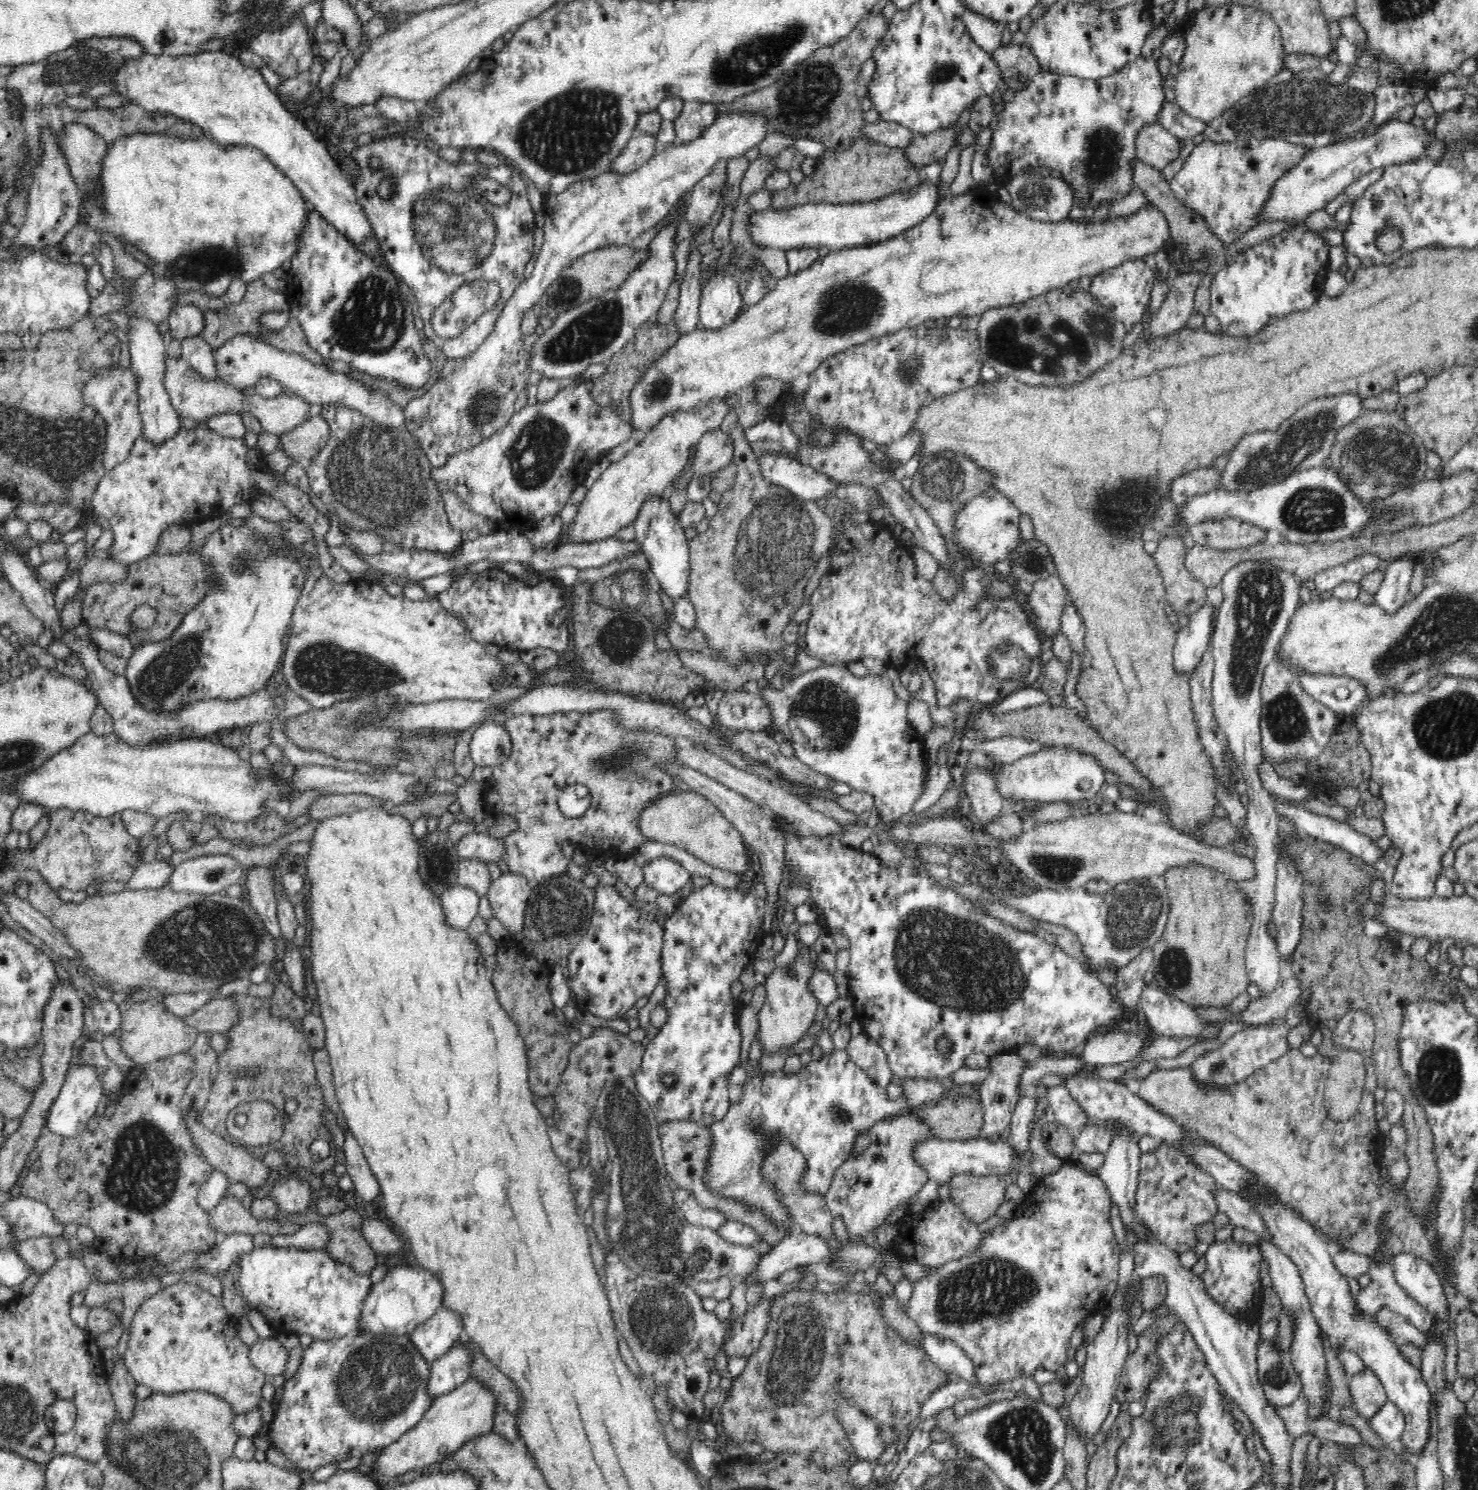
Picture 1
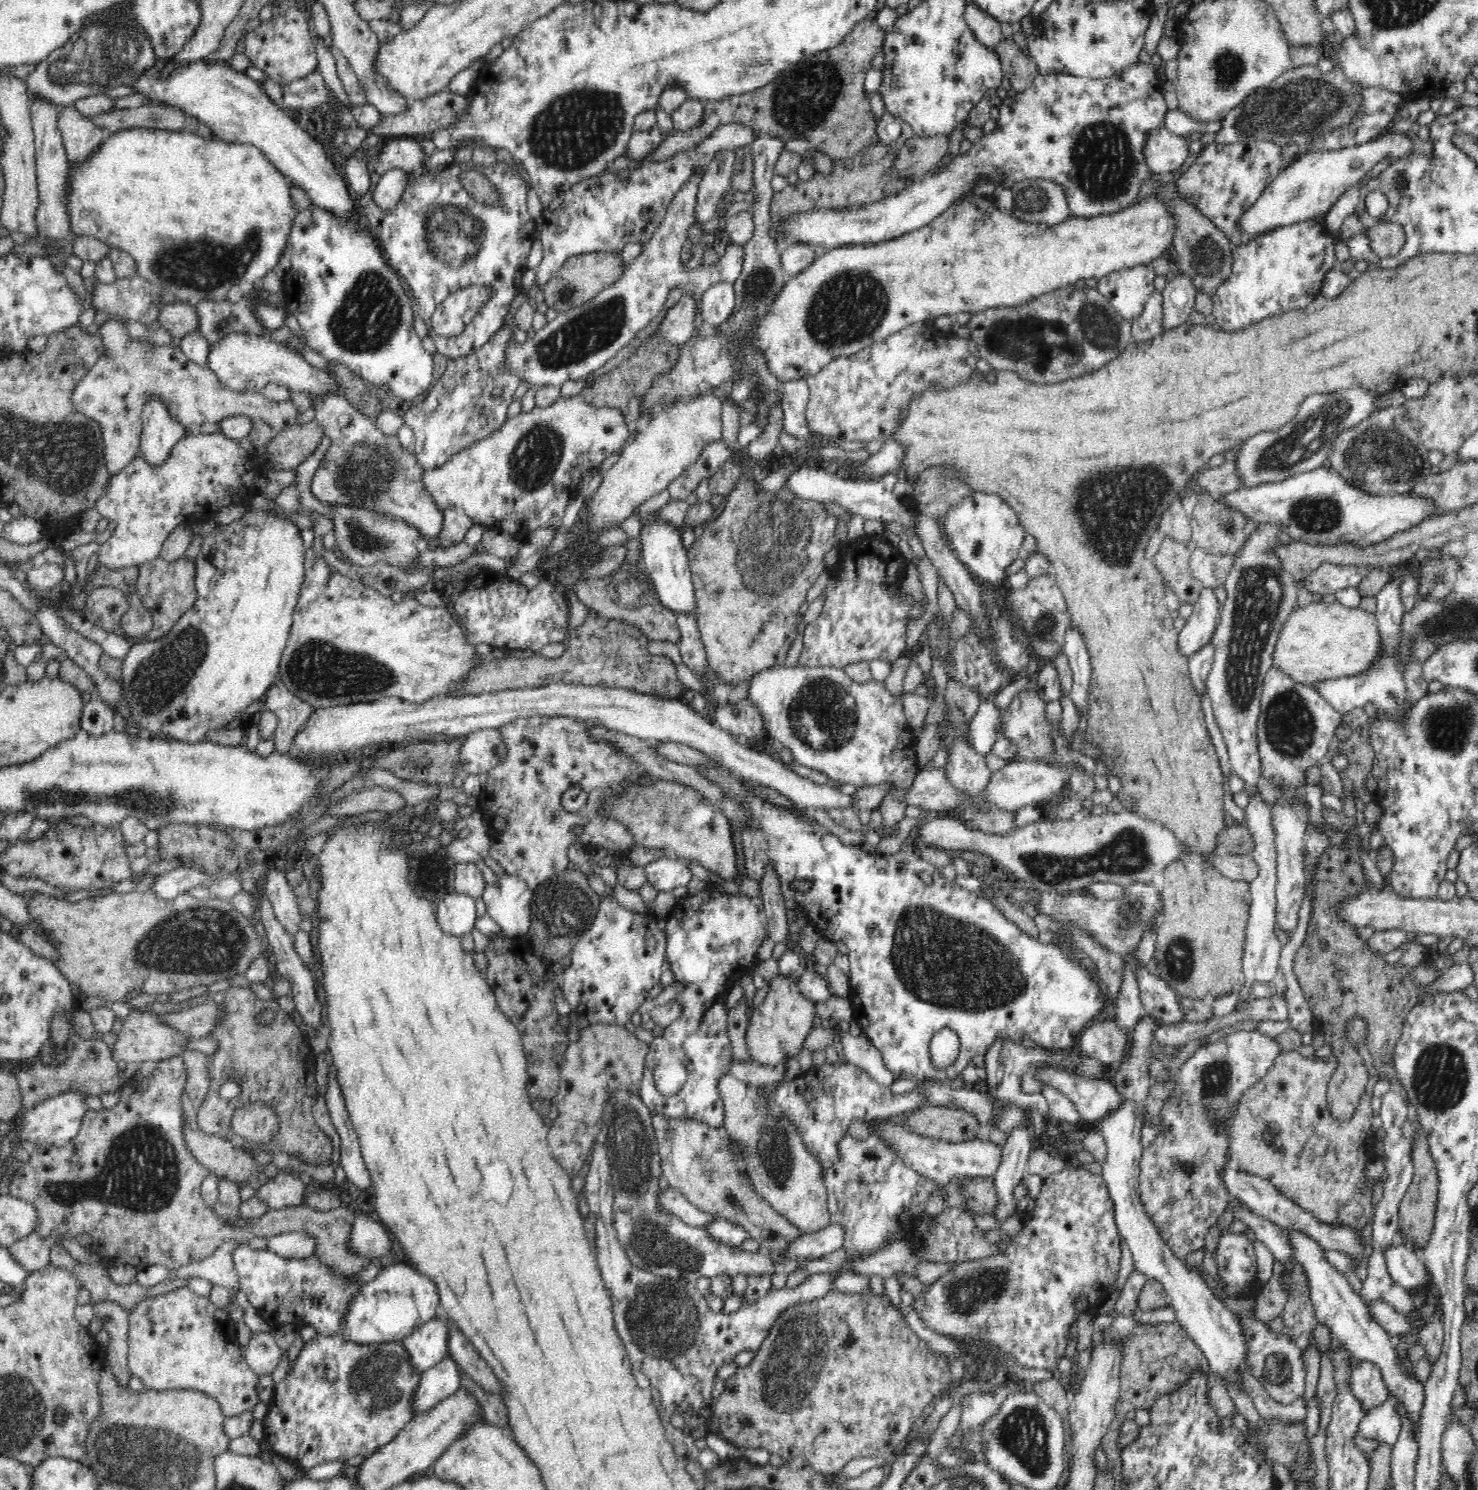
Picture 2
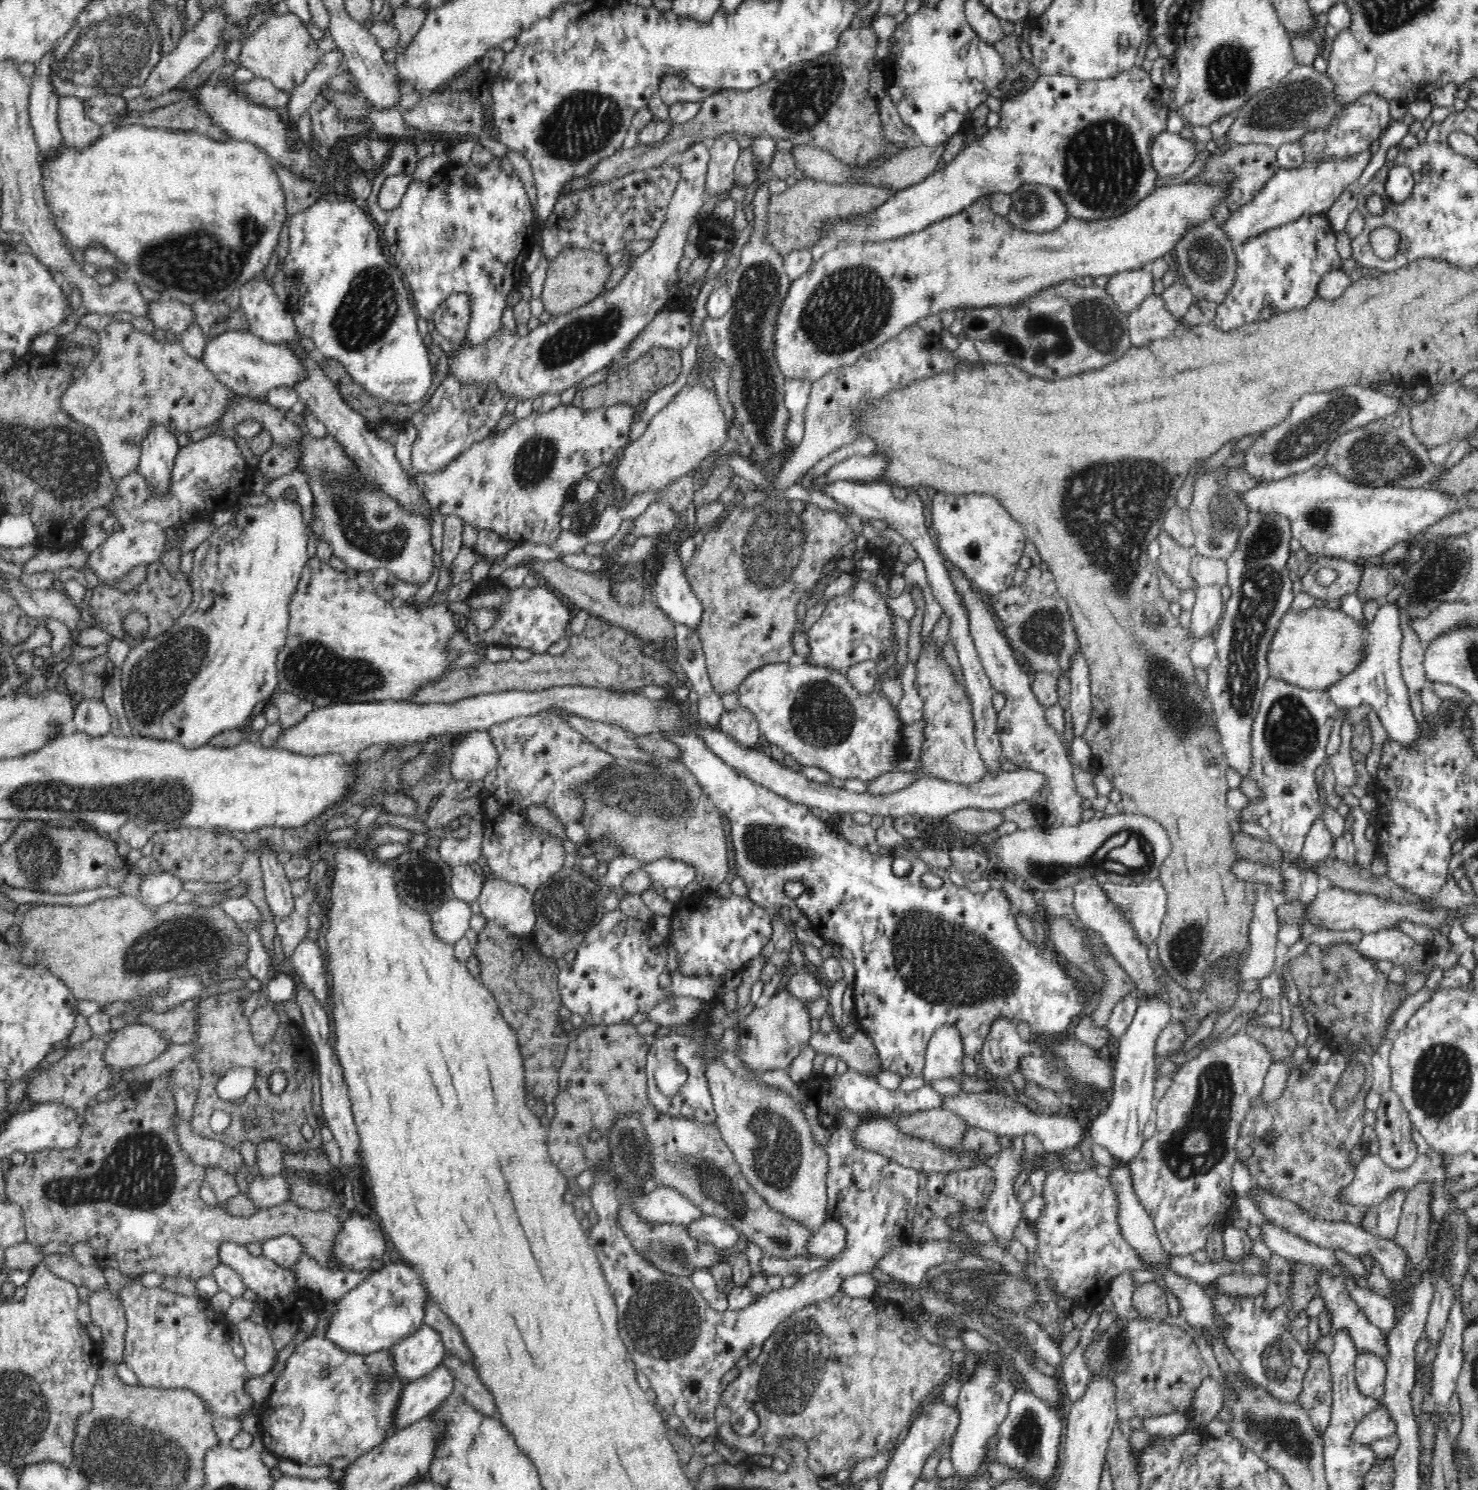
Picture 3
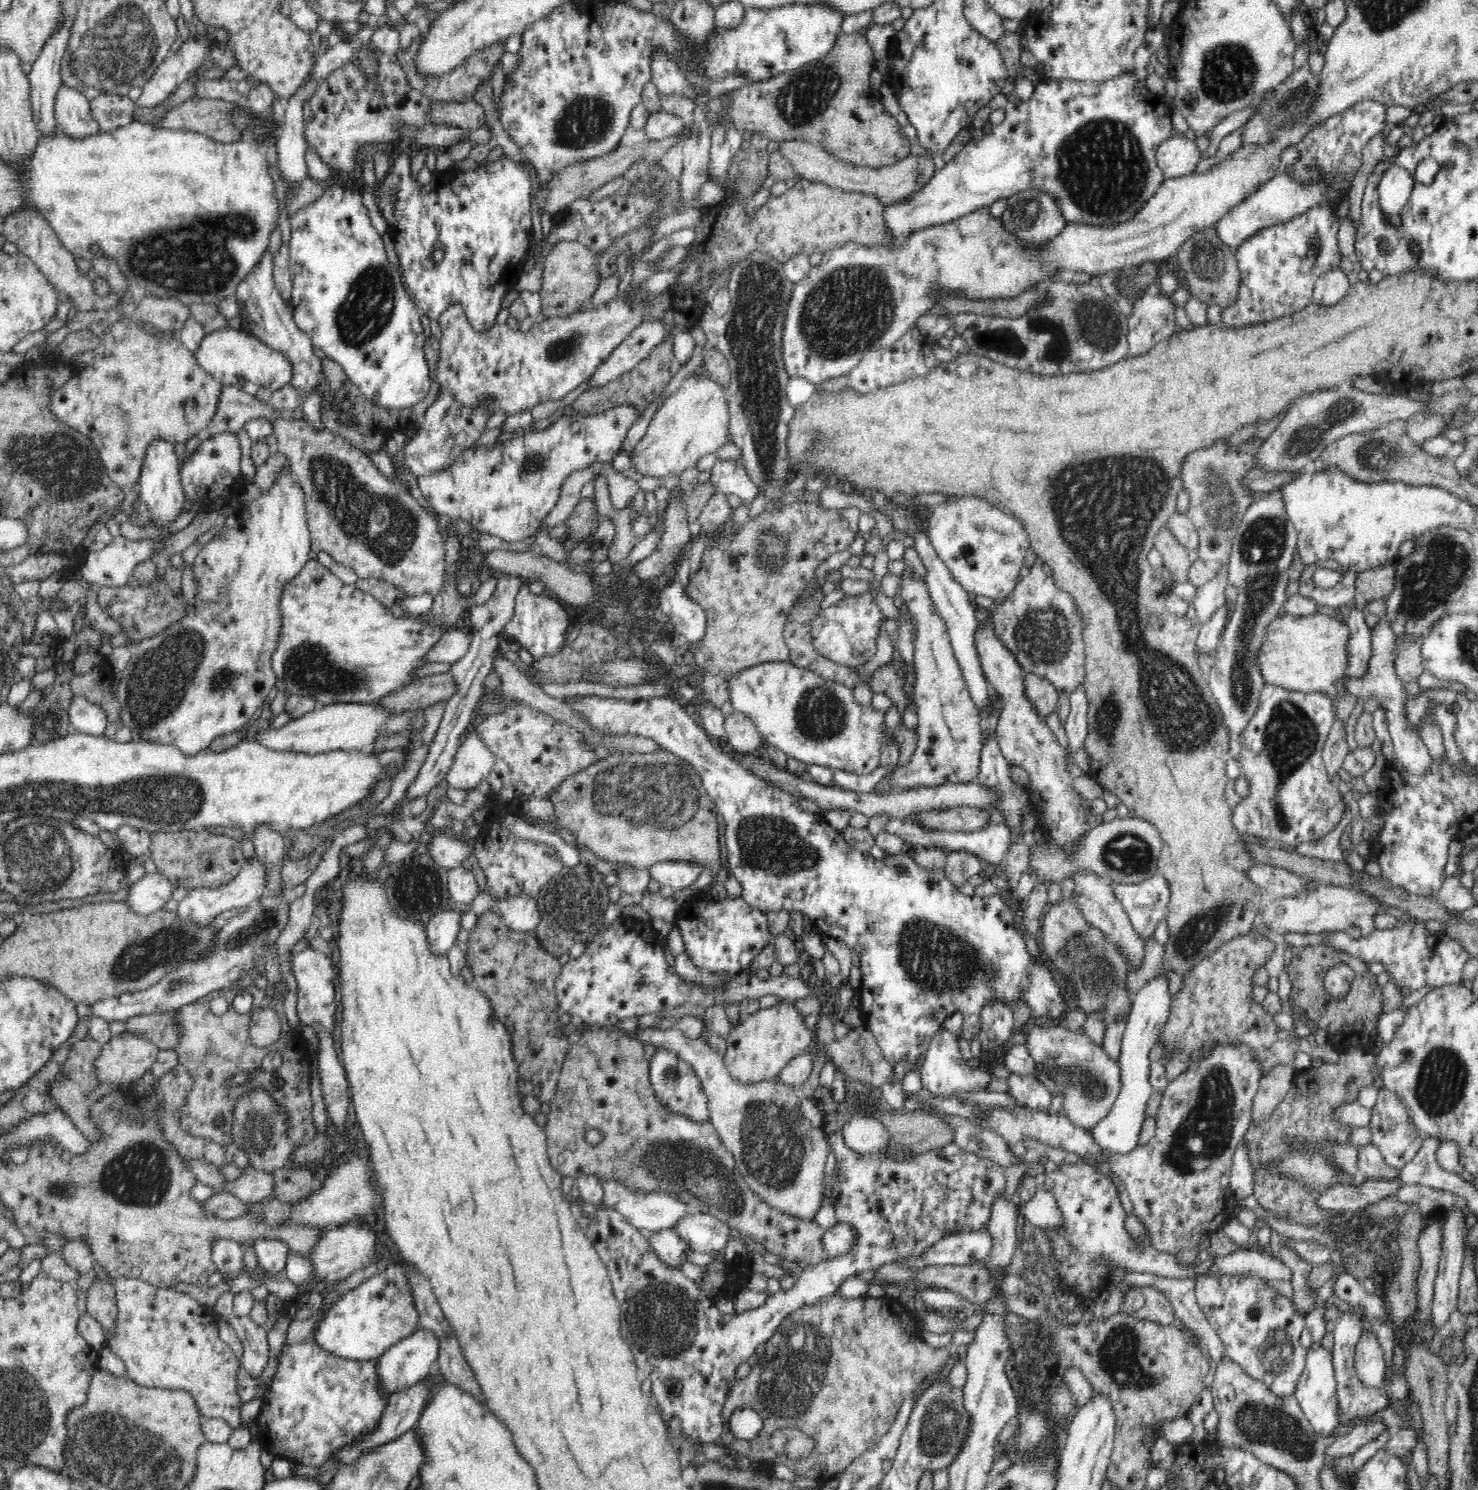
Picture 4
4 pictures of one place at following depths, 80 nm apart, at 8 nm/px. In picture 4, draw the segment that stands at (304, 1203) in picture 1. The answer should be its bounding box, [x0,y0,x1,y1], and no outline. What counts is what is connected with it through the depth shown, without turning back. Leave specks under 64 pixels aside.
[227,1166,277,1204]

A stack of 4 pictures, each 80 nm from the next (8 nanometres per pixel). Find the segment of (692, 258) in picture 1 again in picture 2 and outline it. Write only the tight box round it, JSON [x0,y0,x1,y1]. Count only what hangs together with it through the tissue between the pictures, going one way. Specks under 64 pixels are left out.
[655,292,700,347]

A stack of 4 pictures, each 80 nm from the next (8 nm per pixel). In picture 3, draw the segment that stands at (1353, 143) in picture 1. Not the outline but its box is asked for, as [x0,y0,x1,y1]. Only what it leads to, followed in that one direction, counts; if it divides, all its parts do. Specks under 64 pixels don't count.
[1221,148,1370,244]

